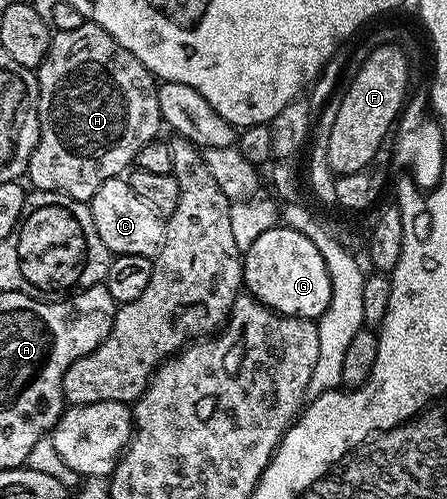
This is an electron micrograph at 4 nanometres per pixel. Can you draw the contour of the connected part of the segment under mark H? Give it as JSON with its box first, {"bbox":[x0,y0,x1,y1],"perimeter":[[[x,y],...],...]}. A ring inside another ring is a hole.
{"bbox":[28,23,164,203],"perimeter":[[[93,23],[51,36],[48,58],[37,67],[38,118],[42,130],[36,151],[32,151],[28,178],[35,190],[56,191],[88,203],[96,195],[100,183],[125,174],[135,164],[140,147],[159,136],[158,128],[163,128],[164,122],[158,102],[158,85],[154,74],[147,71],[132,51],[120,47],[108,31]],[[61,45],[66,45],[66,53],[57,57]]]}

